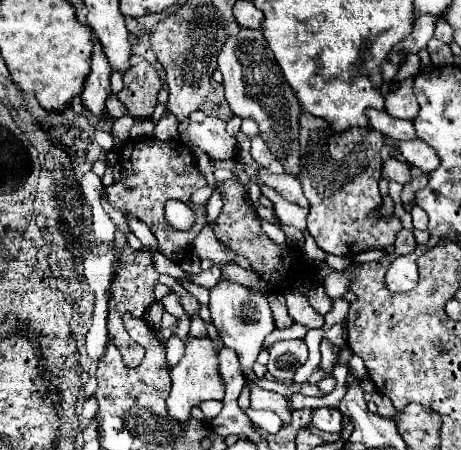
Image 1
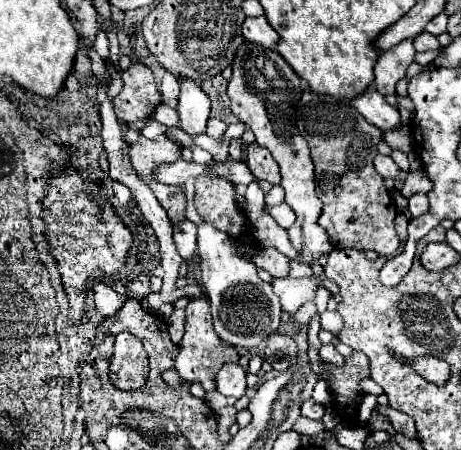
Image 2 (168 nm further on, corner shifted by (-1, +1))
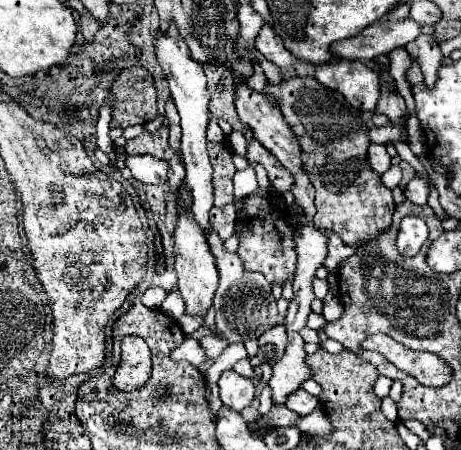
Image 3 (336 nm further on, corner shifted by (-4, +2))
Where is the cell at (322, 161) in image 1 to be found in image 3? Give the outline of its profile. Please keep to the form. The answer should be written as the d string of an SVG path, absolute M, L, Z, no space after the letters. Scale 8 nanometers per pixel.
M288 78L278 86L268 84L268 92L282 108L282 114L294 134L300 140L304 154L304 168L316 188L316 216L314 224L322 232L338 234L344 244L360 246L392 224L394 198L392 190L380 180L380 174L368 166L368 124L362 120L362 112L336 94L320 86L316 78Z

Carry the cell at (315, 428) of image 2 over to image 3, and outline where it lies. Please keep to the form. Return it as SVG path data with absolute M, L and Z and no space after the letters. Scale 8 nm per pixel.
M272 406L272 410L266 414L268 422L272 422L274 426L294 426L302 416L288 410L286 406Z

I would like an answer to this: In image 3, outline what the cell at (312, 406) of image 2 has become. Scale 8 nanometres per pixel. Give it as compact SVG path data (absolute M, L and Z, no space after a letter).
M298 390L298 392L294 392L294 394L288 398L288 404L286 404L286 406L288 406L290 410L306 416L306 414L310 414L310 412L318 406L318 400L316 400L312 394L308 394L308 392L304 392L304 390Z

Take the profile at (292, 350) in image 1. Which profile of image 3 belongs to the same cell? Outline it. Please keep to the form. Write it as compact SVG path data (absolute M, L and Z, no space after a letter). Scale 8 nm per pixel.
M274 326L272 330L264 332L258 338L258 360L266 362L266 364L276 364L282 356L284 356L284 348L286 348L286 328L284 326Z

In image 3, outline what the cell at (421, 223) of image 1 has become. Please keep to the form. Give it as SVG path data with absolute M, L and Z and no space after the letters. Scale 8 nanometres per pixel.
M412 178L410 184L404 188L404 194L412 204L424 206L428 202L428 182L422 178Z

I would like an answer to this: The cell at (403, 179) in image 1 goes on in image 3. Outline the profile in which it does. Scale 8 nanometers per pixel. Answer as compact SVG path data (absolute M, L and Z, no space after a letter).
M372 144L368 148L368 158L370 158L370 164L372 168L378 172L378 174L384 174L392 164L390 164L390 154L386 152L386 146L382 144Z

